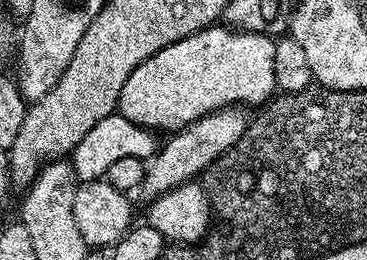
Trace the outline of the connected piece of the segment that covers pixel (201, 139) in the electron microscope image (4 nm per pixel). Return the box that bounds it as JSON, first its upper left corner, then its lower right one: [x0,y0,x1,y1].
[141,106,249,201]

